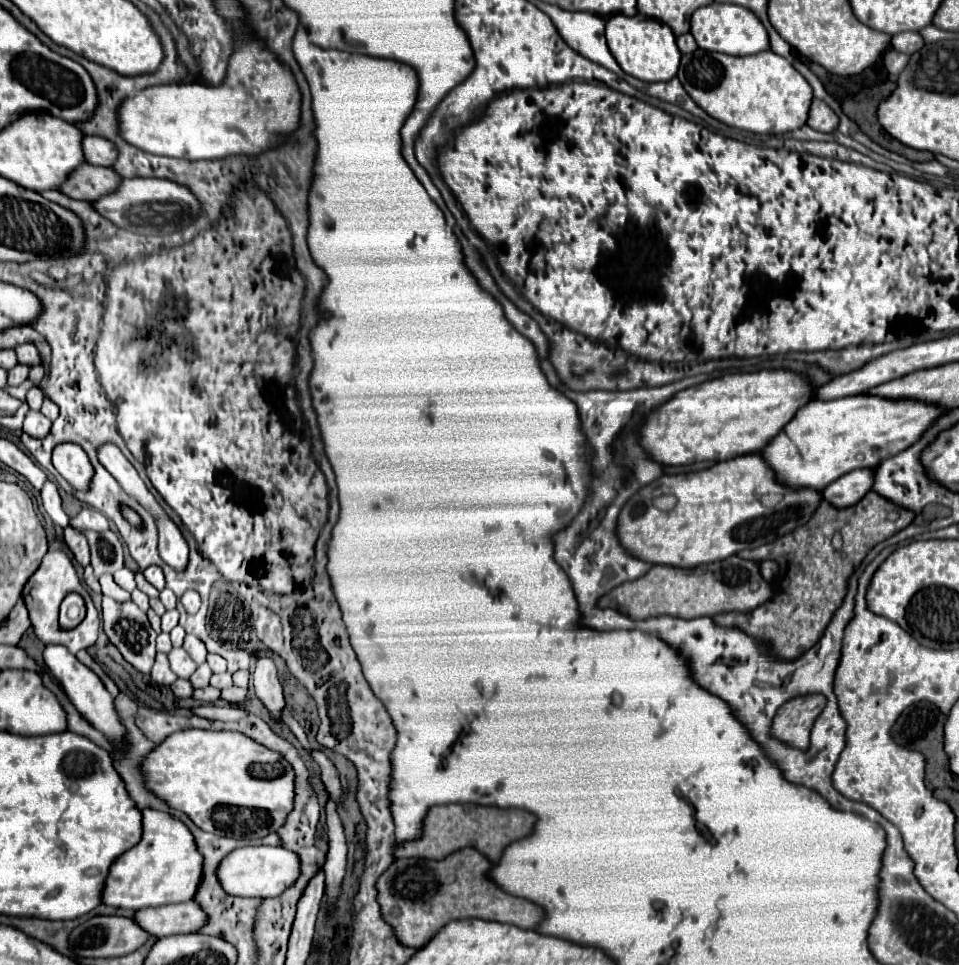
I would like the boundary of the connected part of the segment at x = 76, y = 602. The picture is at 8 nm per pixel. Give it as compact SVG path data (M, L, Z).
M70 593L60 605L59 624L64 630L72 629L82 622L84 615L86 609L82 605L82 597L78 597L78 593Z

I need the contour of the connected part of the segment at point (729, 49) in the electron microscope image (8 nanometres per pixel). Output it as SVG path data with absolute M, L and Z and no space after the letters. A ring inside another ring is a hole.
M710 3L706 7L696 9L690 17L690 33L698 41L700 49L718 51L726 55L754 55L770 47L768 33L758 21L758 17L748 9L732 3Z

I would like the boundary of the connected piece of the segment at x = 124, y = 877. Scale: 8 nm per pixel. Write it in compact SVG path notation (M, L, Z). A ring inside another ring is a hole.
M144 809L142 839L110 865L110 873L102 891L102 903L134 911L142 907L182 903L194 897L200 879L202 855L194 847L194 837L186 825L168 813Z

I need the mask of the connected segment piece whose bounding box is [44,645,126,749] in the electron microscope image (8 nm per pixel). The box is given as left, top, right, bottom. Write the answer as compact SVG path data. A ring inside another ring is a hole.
M46 645L46 649L44 649L44 663L46 663L50 675L62 685L64 693L74 703L74 707L82 713L82 717L86 721L90 721L98 731L102 731L114 743L116 749L122 749L124 747L126 729L118 721L118 713L114 709L114 697L106 691L102 681L98 679L98 675L94 671L86 669L86 665L82 665L64 645Z

